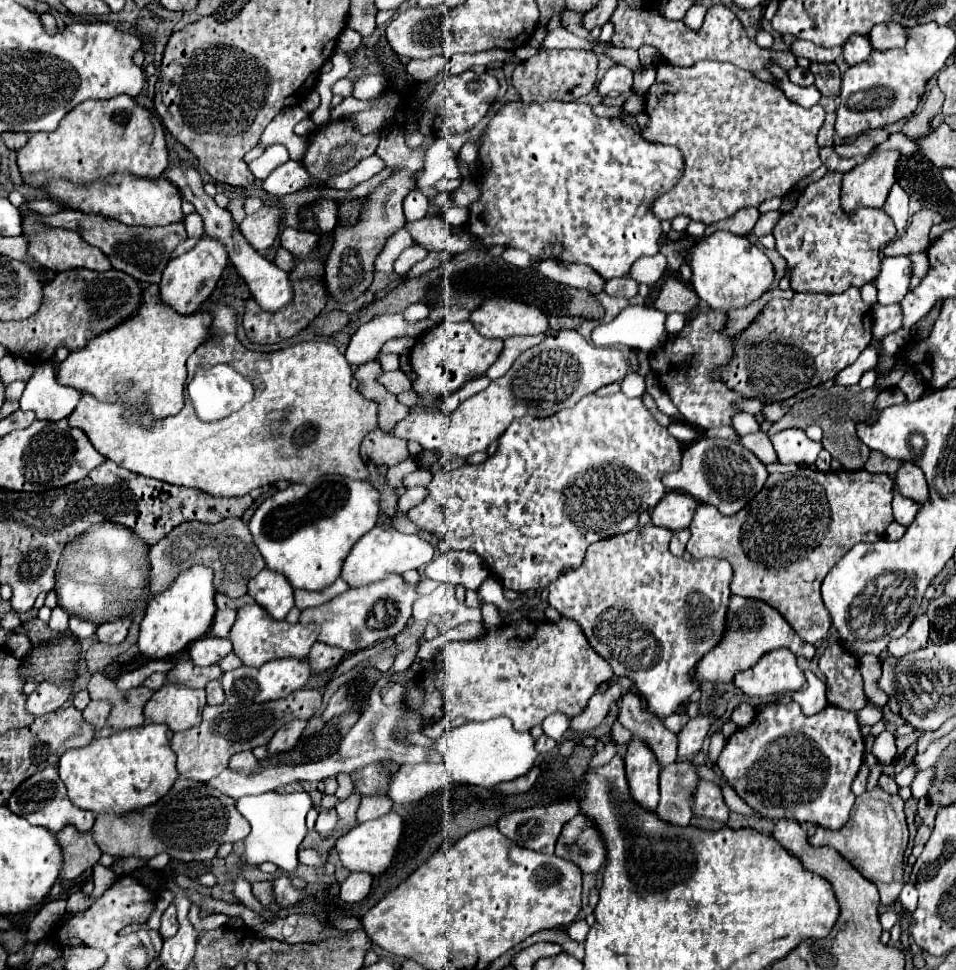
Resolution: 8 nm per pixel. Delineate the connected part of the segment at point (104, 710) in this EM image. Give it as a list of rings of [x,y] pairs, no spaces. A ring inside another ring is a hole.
[[[91,700],[87,704],[87,708],[83,710],[83,718],[87,718],[87,722],[91,722],[91,724],[97,724],[97,738],[99,738],[99,730],[103,728],[105,720],[109,718],[111,708],[113,706],[109,700]]]

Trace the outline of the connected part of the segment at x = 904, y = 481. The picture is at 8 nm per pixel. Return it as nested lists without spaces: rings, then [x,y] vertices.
[[[905,462],[897,470],[895,484],[897,484],[899,494],[915,500],[917,504],[925,504],[929,500],[929,488],[925,482],[925,474],[915,462]]]

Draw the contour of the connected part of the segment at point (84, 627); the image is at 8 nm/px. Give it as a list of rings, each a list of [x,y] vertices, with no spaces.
[[[71,618],[69,620],[69,630],[73,632],[73,636],[77,636],[77,638],[89,638],[89,636],[93,636],[95,634],[95,624],[91,624],[91,622],[83,622],[81,618]]]

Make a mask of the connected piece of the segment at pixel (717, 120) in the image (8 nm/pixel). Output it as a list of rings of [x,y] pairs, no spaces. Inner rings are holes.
[[[701,60],[689,68],[659,62],[655,72],[657,78],[645,94],[645,114],[649,120],[647,126],[641,126],[641,136],[653,144],[673,144],[685,158],[681,180],[651,206],[651,212],[659,220],[671,220],[683,214],[711,226],[719,220],[731,218],[743,208],[759,206],[767,198],[785,196],[793,190],[797,180],[809,176],[821,166],[815,140],[825,118],[821,106],[805,110],[791,102],[777,86],[761,82],[749,72],[723,62]]]

